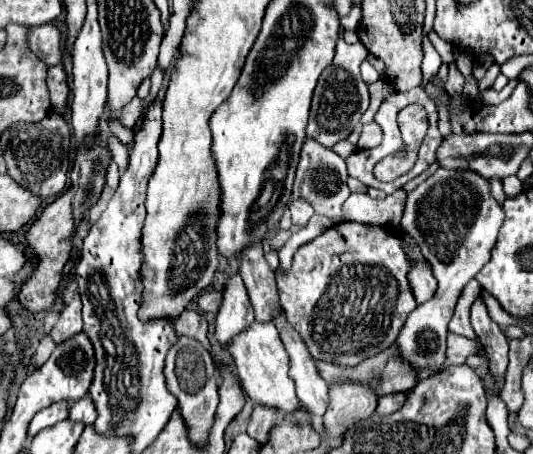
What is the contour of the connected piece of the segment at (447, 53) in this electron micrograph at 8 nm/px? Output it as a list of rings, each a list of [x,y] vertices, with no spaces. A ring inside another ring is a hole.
[[[431,31],[429,33],[429,37],[431,37],[431,43],[435,45],[435,49],[437,49],[437,53],[441,55],[441,59],[443,59],[443,63],[447,63],[447,65],[451,65],[451,63],[455,63],[455,49],[447,43],[447,41],[443,41],[443,39],[439,39],[439,35],[435,33],[435,31]]]

